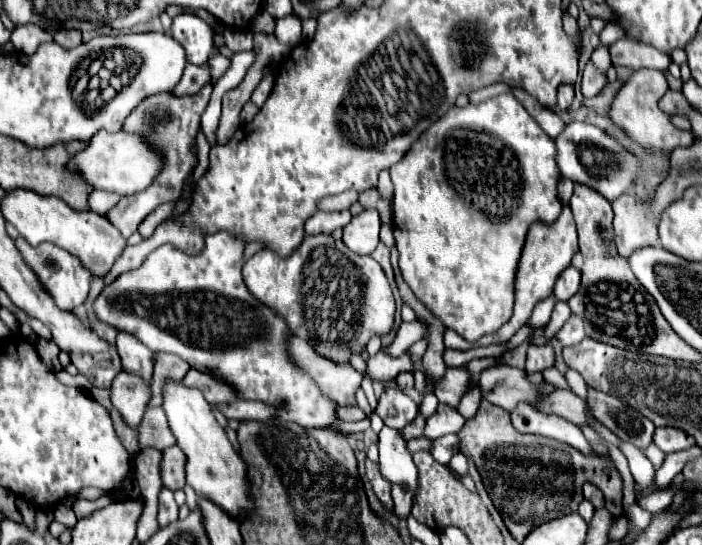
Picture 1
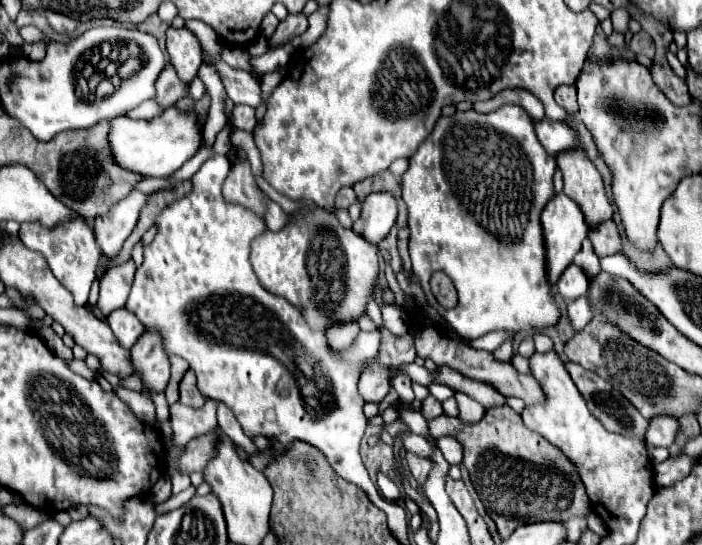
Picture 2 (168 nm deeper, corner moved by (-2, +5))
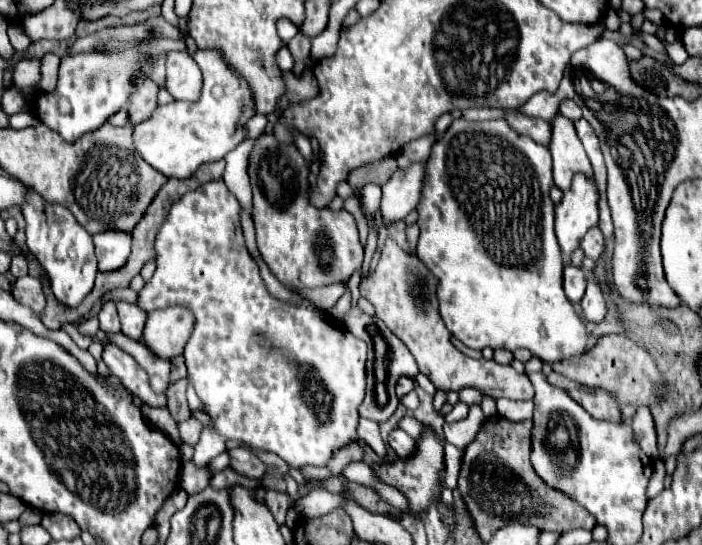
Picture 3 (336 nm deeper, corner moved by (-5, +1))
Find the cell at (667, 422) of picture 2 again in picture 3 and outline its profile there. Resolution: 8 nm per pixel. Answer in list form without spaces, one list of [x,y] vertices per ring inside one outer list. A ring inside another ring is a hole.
[[[639,406],[639,412],[633,416],[631,426],[633,426],[635,438],[639,440],[639,446],[643,448],[643,452],[647,452],[647,456],[659,458],[655,420],[653,420],[653,414],[651,414],[651,410],[647,406]]]

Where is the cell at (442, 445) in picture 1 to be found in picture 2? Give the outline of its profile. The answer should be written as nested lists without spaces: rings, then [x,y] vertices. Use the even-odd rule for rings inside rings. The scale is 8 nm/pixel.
[[[400,432],[400,438],[402,438],[402,444],[404,444],[404,450],[414,452],[414,454],[418,454],[422,458],[430,458],[432,456],[434,448],[432,448],[432,444],[426,438],[416,436],[412,432]]]

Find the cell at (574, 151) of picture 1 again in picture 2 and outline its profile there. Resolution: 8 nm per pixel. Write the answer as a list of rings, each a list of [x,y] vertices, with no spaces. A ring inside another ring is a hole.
[[[548,118],[542,120],[532,120],[534,128],[536,128],[536,136],[540,140],[540,144],[544,146],[544,150],[552,156],[556,156],[562,150],[570,150],[570,148],[580,148],[580,138],[576,134],[576,130],[572,130],[566,124],[560,122],[552,122]]]

